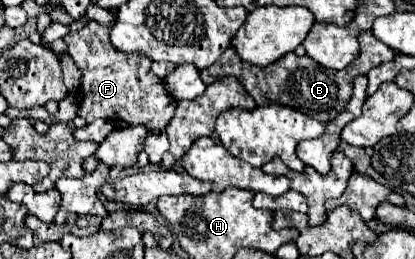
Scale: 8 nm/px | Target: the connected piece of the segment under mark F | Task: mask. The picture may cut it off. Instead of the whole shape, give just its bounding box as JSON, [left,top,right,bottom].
[65,22,177,164]

